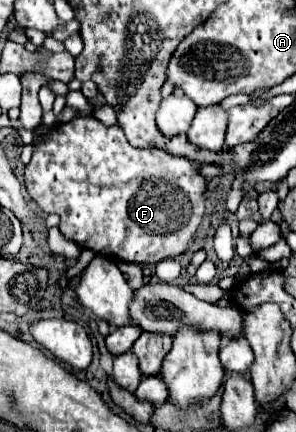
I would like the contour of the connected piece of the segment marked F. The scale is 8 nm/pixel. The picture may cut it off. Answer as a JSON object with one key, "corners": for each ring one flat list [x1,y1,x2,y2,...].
{"corners":[[77,117,69,123,53,125,51,133,49,133,49,139,35,149,31,163,25,167,25,185,27,185,29,195,41,205,41,209,45,213,57,213,61,217,59,231,63,233,65,239,77,243,81,249,91,249,97,255,111,257,111,259,121,259,121,261,137,263,137,265,155,265,163,259,169,259,169,257,175,257,175,255,183,253,189,247,189,243,193,241,193,235,199,229,203,213,205,213,205,195,203,195,205,193,205,179,199,175,197,165,193,161,189,161,185,157,169,155,169,153,159,151,159,149,135,149,127,143,127,139,125,139,119,125,107,127,95,117]]}

